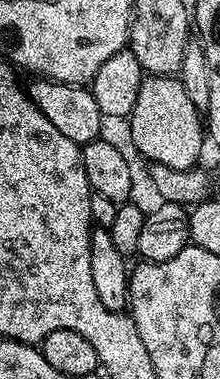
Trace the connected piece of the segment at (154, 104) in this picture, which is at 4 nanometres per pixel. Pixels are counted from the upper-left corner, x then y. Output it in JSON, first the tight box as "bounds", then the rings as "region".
{"bounds":[128,75,204,170],"region":[[[147,75],[140,86],[140,94],[136,94],[136,106],[132,106],[128,123],[130,123],[130,140],[146,162],[168,166],[172,170],[193,168],[199,163],[198,155],[202,152],[202,136],[204,140],[204,116],[196,110],[196,106],[192,106],[192,101],[188,98],[188,90],[184,90],[182,81],[177,75]]]}

